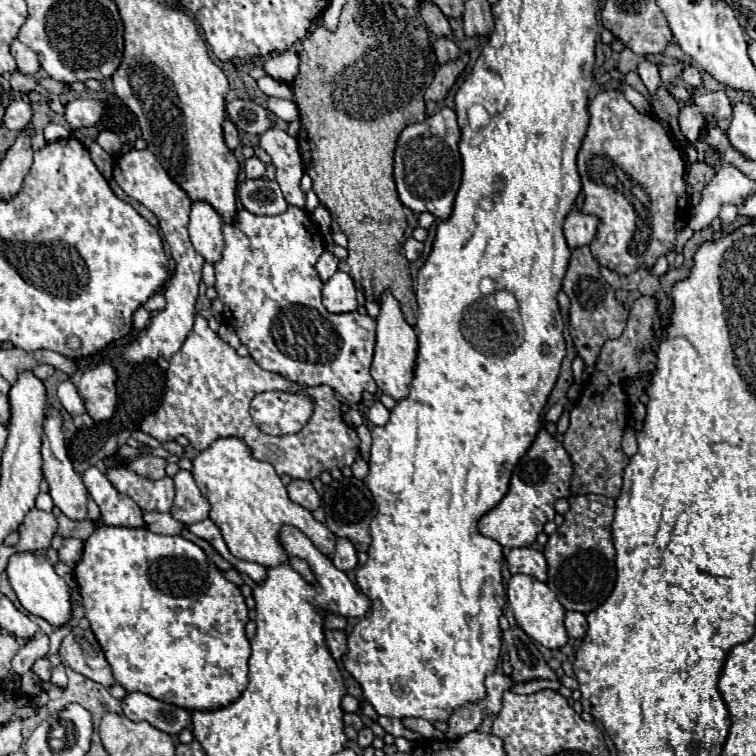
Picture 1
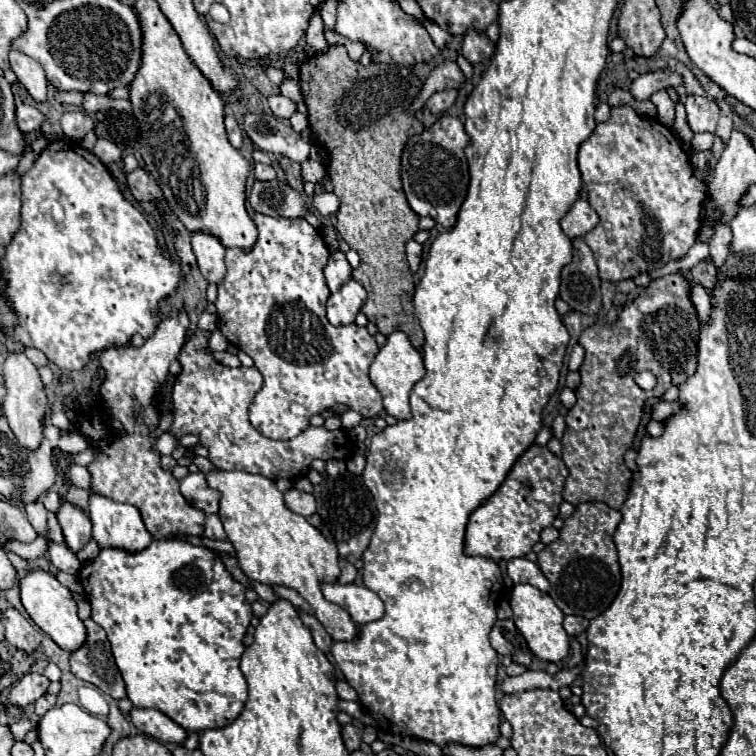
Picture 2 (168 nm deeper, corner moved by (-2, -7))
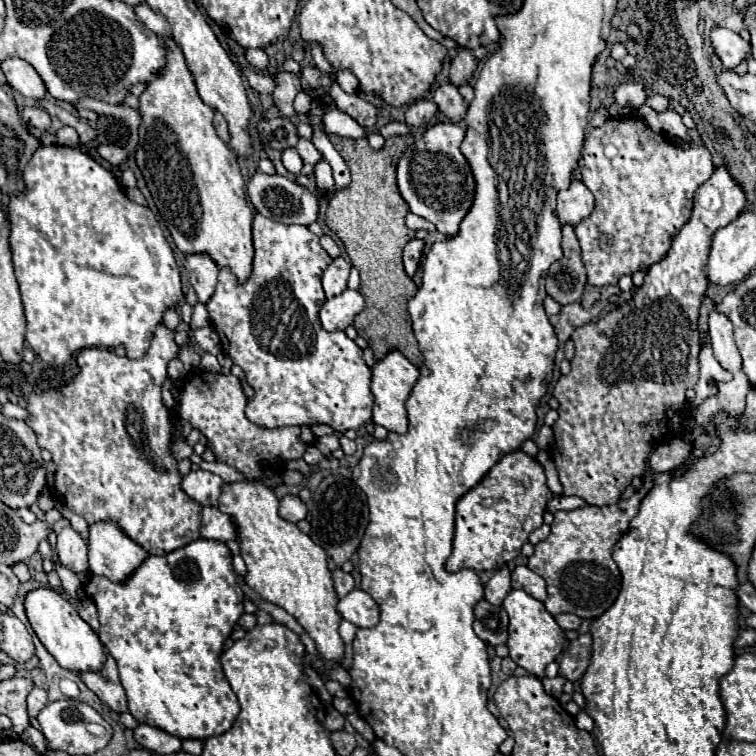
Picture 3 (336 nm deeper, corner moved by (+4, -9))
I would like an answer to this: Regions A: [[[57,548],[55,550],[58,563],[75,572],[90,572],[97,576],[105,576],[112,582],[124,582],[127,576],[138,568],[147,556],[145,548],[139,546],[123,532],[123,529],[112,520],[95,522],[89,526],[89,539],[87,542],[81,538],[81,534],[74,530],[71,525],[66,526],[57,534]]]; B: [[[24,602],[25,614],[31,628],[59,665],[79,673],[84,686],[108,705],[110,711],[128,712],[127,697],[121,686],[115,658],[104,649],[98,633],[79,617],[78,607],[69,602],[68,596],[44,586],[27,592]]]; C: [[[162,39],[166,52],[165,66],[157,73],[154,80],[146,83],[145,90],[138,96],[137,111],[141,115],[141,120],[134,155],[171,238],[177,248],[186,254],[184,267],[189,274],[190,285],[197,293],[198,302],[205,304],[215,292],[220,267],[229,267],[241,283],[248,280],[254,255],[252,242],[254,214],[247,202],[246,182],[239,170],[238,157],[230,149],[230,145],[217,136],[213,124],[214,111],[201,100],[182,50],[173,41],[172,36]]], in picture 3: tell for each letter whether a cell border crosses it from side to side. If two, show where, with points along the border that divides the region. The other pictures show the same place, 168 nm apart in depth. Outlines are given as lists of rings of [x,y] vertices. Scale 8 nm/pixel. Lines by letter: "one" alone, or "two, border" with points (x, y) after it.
A: two, border (87, 541), (87, 556), (89, 571)
B: two, border (107, 652), (102, 665), (98, 669), (89, 669), (79, 673)
C: two, border (186, 255), (193, 252), (205, 252), (220, 266)

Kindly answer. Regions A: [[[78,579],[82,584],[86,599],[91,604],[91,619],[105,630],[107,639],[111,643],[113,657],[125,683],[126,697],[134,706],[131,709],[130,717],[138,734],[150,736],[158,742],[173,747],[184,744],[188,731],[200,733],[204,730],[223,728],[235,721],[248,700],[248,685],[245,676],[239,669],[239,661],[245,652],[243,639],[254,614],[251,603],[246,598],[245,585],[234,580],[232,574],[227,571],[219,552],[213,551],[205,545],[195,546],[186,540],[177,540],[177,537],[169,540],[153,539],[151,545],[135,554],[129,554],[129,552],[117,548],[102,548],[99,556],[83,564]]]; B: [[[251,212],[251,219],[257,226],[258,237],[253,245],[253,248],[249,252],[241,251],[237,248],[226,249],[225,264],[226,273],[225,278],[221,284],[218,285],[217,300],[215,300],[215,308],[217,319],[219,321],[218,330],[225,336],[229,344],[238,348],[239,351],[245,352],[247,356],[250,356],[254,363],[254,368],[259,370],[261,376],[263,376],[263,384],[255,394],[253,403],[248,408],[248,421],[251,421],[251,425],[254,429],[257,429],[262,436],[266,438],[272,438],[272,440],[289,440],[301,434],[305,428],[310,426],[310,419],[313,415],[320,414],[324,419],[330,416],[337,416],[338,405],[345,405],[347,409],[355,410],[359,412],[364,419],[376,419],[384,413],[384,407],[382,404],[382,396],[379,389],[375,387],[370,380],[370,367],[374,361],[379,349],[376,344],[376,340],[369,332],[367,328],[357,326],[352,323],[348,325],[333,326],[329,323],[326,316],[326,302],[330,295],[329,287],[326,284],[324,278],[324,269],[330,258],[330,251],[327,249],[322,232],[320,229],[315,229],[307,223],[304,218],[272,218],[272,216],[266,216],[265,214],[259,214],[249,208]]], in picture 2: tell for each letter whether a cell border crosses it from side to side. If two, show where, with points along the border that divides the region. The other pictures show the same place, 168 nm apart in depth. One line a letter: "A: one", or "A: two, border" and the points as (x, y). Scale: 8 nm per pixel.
A: two, border (134, 707), (153, 707), (159, 709), (187, 731)
B: one

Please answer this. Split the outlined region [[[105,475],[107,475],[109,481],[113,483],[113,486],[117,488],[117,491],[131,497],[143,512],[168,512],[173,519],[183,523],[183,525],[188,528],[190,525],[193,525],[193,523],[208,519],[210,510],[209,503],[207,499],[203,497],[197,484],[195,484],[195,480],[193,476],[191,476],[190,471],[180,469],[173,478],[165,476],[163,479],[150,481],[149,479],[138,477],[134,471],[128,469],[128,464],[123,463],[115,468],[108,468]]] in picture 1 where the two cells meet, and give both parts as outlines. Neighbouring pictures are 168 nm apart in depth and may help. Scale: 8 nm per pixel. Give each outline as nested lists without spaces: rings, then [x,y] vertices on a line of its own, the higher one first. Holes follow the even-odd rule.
[[[128,464],[108,468],[105,475],[117,491],[131,497],[141,511],[169,512],[175,498],[174,481],[172,477],[165,476],[157,481],[150,481],[138,477],[134,471],[128,469]]]
[[[180,469],[172,479],[174,481],[175,498],[171,510],[168,512],[171,517],[188,528],[193,523],[208,519],[209,503],[195,484],[190,471]]]

